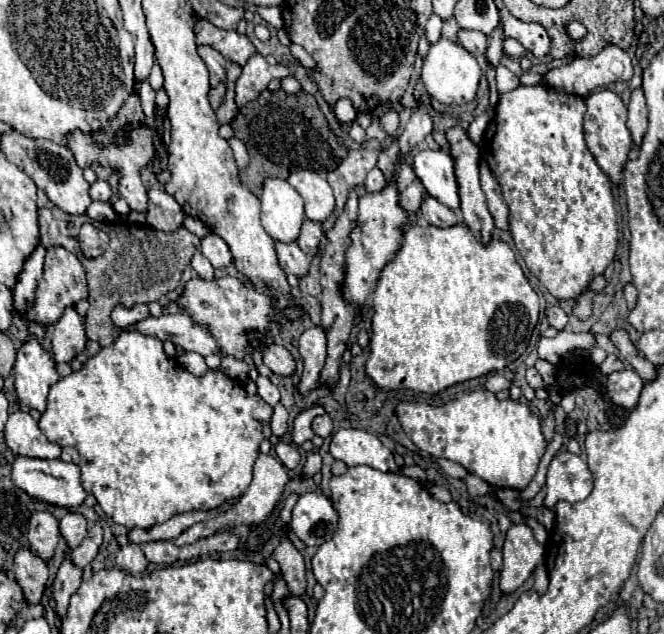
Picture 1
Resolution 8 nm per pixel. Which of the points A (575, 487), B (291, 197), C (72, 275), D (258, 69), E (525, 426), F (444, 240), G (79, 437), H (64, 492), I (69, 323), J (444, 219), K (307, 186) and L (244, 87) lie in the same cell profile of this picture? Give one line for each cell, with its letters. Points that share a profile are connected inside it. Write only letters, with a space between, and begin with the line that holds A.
A
B
C
D L
E
F
G
H
I
J
K

